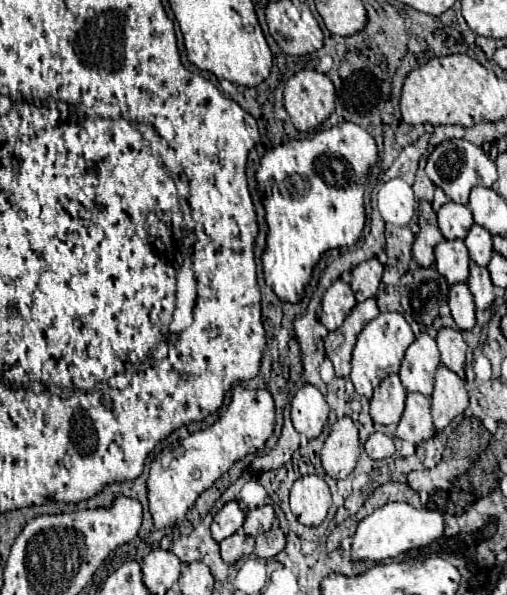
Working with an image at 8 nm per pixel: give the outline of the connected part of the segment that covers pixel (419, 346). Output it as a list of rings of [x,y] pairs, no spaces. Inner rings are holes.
[[[420,333],[416,341],[408,347],[406,357],[402,361],[400,367],[402,385],[408,391],[416,391],[430,397],[434,389],[434,373],[438,365],[440,365],[440,353],[436,341],[430,335]]]

